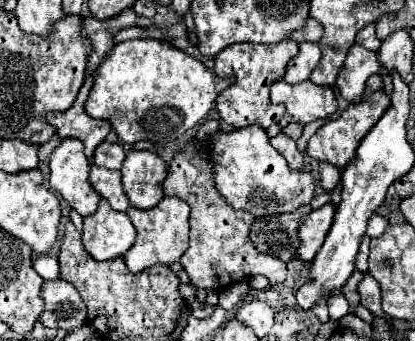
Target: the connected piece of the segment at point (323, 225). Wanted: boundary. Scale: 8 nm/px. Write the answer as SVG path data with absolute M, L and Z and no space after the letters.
M327 203L315 211L311 211L309 215L305 215L299 223L299 239L301 239L301 247L297 251L301 261L313 261L313 257L317 255L317 251L321 249L327 231L331 229L333 217L335 217L335 205Z

